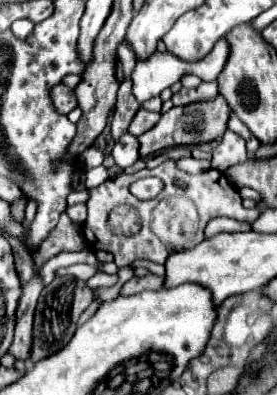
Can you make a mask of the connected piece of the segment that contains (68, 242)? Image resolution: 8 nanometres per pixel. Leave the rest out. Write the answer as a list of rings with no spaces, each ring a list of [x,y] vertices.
[[[62,213],[58,225],[48,233],[46,241],[42,241],[42,245],[38,247],[38,251],[34,253],[32,259],[38,267],[44,261],[48,261],[50,257],[58,255],[60,251],[82,251],[82,249],[86,249],[86,241],[82,239],[82,229],[72,225],[68,215]]]

